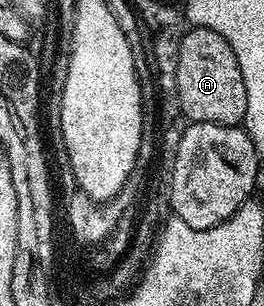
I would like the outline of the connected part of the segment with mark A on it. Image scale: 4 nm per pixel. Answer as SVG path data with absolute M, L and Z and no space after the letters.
M196 25L183 32L178 49L177 83L181 116L188 123L213 123L223 127L243 124L246 81L242 81L242 69L238 57L234 57L234 49L230 49L219 31Z

